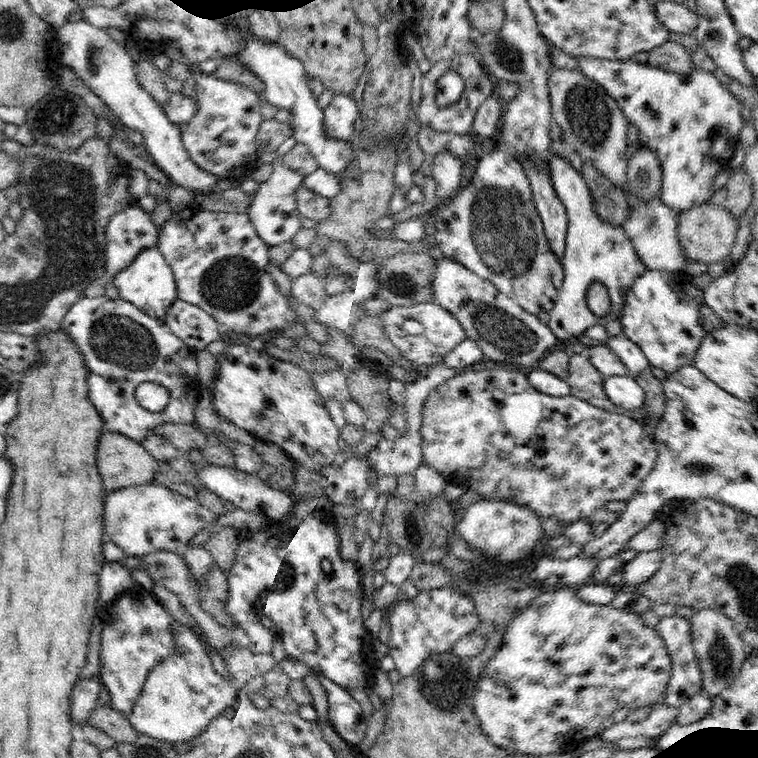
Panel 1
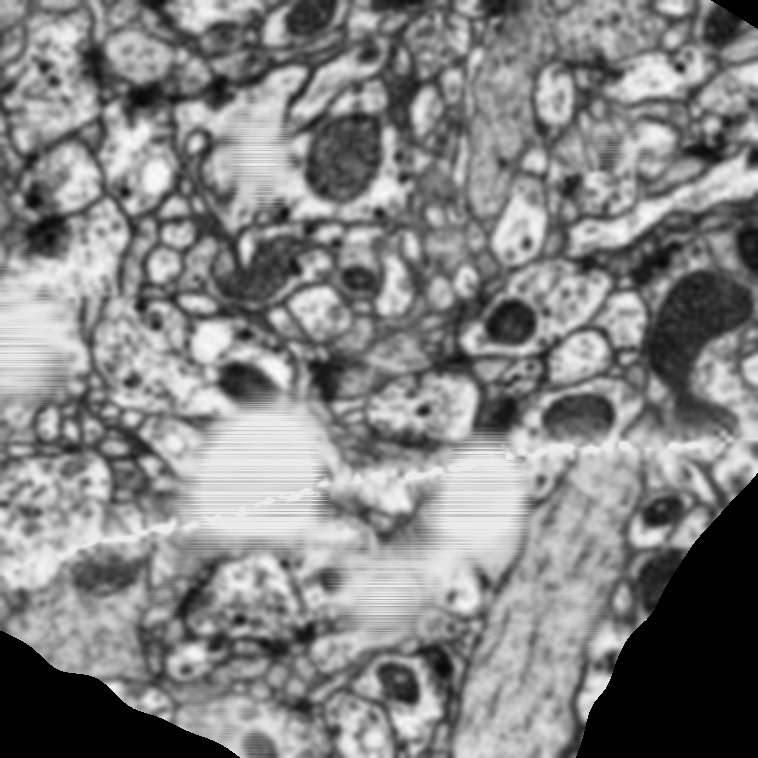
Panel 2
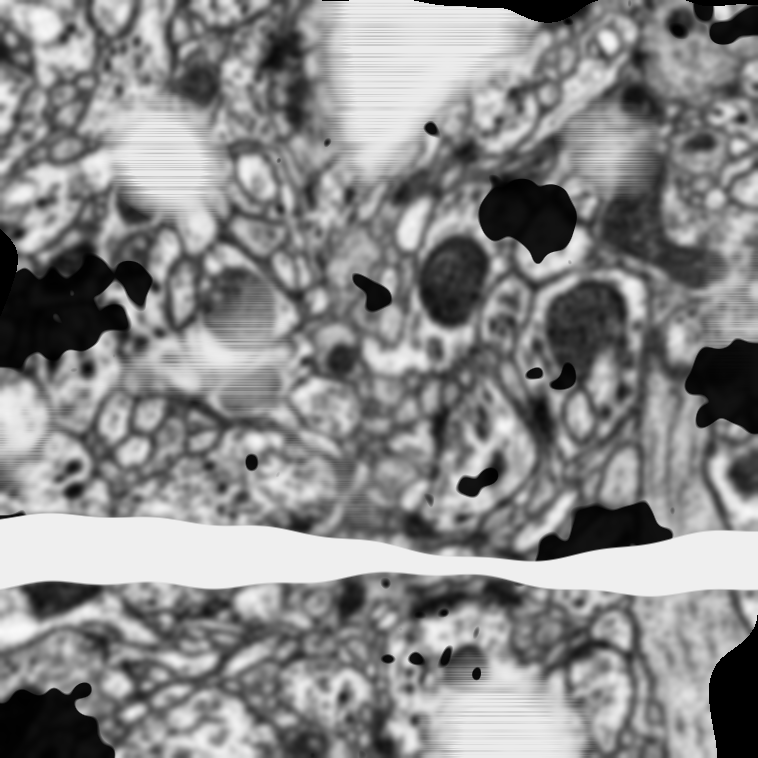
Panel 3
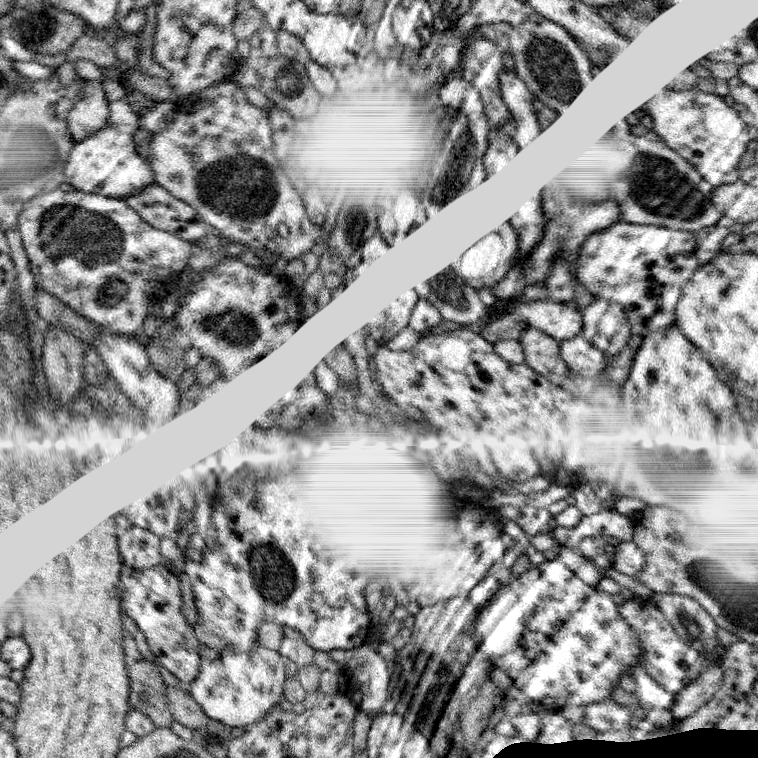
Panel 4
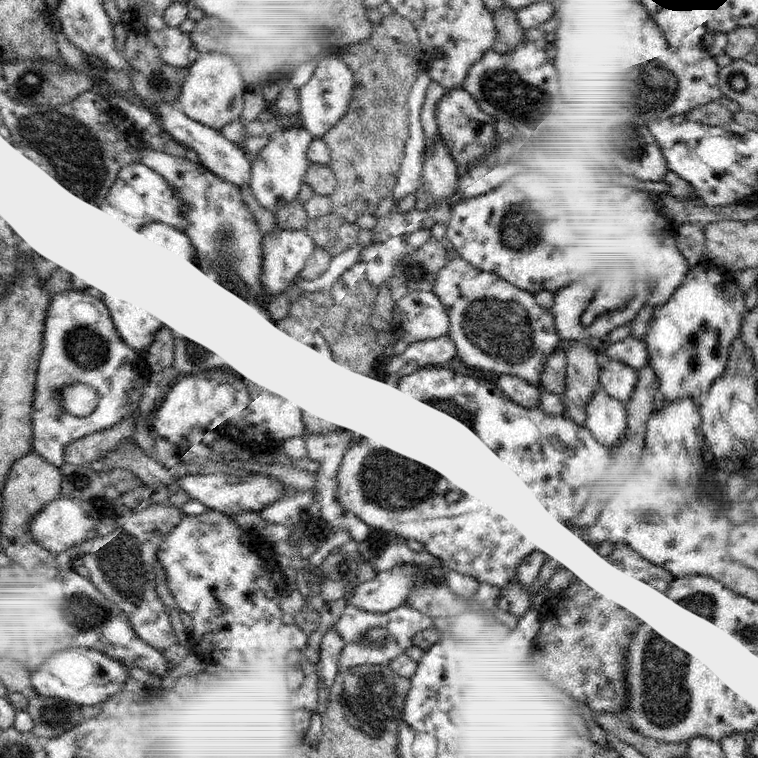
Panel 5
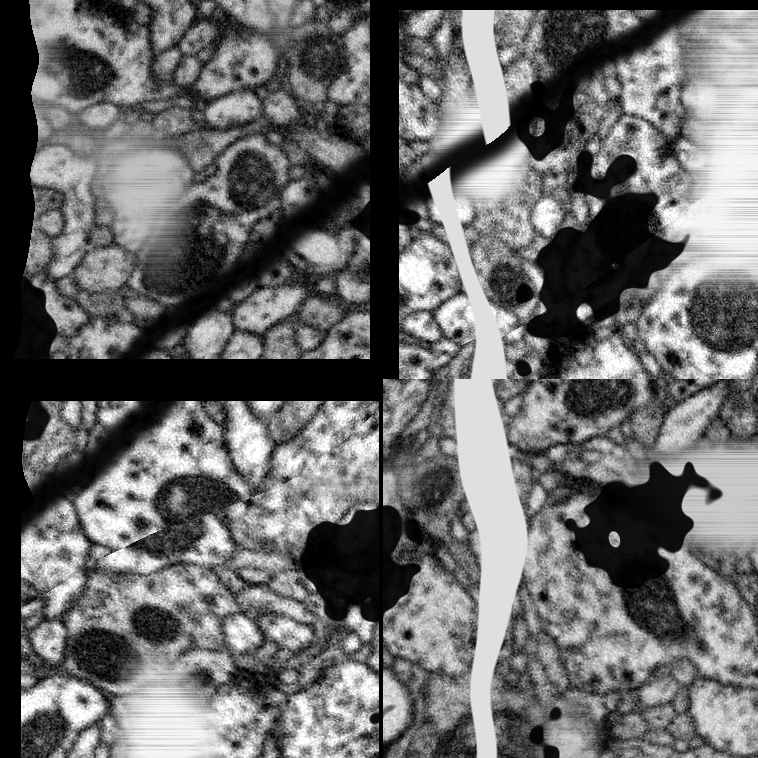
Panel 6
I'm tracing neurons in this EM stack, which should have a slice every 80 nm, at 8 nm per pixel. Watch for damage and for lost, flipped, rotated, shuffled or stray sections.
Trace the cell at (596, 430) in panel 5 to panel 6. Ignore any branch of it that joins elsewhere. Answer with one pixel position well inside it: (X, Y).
(243, 350)

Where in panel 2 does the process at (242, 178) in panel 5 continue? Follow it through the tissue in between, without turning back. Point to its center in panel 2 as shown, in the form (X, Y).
(739, 178)

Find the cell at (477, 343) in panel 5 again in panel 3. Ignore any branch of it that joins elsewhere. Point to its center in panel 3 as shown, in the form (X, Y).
(266, 379)

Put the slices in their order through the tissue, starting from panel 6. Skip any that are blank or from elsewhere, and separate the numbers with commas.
6, 4, 3, 1, 2, 5

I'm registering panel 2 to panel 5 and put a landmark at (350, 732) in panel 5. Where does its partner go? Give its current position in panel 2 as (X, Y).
(97, 602)

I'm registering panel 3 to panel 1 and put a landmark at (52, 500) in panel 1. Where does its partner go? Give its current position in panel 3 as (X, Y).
(677, 511)

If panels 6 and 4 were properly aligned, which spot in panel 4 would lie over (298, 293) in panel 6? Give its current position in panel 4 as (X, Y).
(508, 306)

